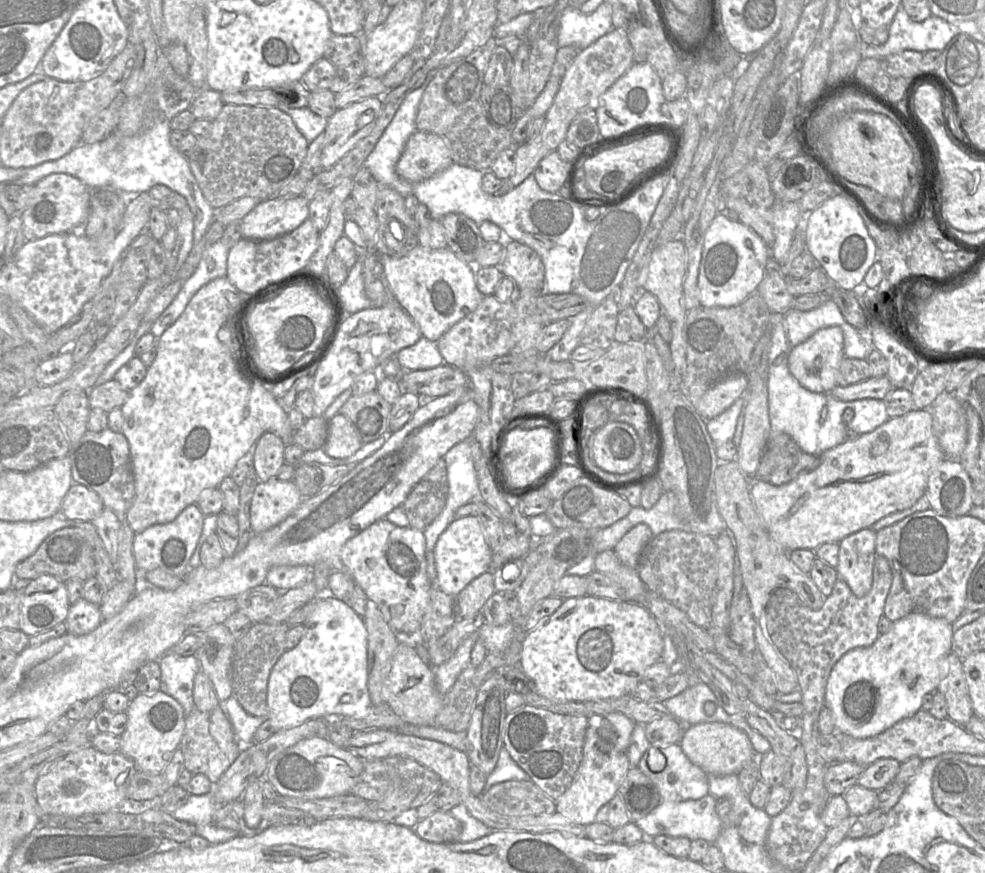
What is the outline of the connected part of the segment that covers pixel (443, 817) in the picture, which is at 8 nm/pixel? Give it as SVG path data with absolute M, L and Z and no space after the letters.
M436 811L420 820L414 827L416 834L432 843L456 842L463 826L450 812Z

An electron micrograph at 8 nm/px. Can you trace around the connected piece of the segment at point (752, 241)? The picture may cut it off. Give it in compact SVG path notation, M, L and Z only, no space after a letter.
M717 214L706 230L698 274L700 305L730 307L743 302L757 288L765 276L769 248L759 235L740 221Z

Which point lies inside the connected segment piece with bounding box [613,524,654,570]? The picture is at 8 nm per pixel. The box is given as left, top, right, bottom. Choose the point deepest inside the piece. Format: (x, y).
(628, 550)

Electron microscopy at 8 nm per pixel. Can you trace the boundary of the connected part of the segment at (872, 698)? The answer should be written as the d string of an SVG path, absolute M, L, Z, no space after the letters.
M913 612L892 622L889 631L879 635L871 646L854 648L844 654L834 665L825 691L825 706L834 716L836 731L854 738L868 738L921 710L924 695L937 690L945 676L945 658L951 652L953 634L952 623L944 618Z

